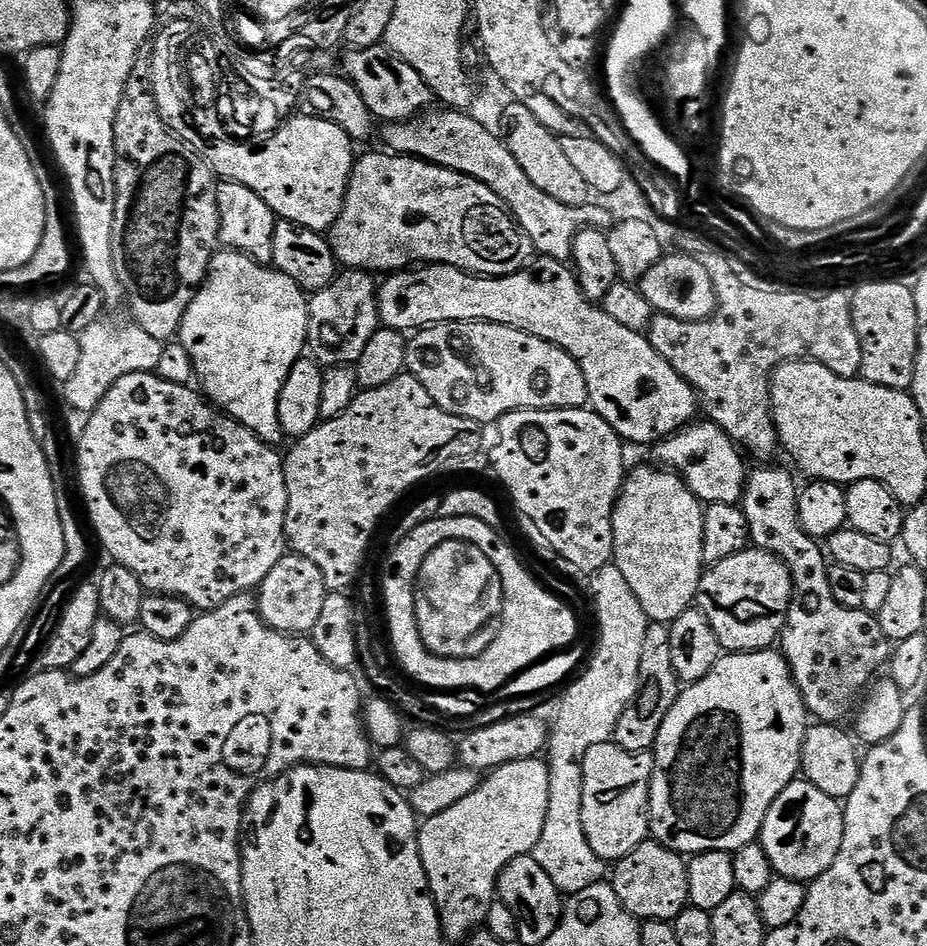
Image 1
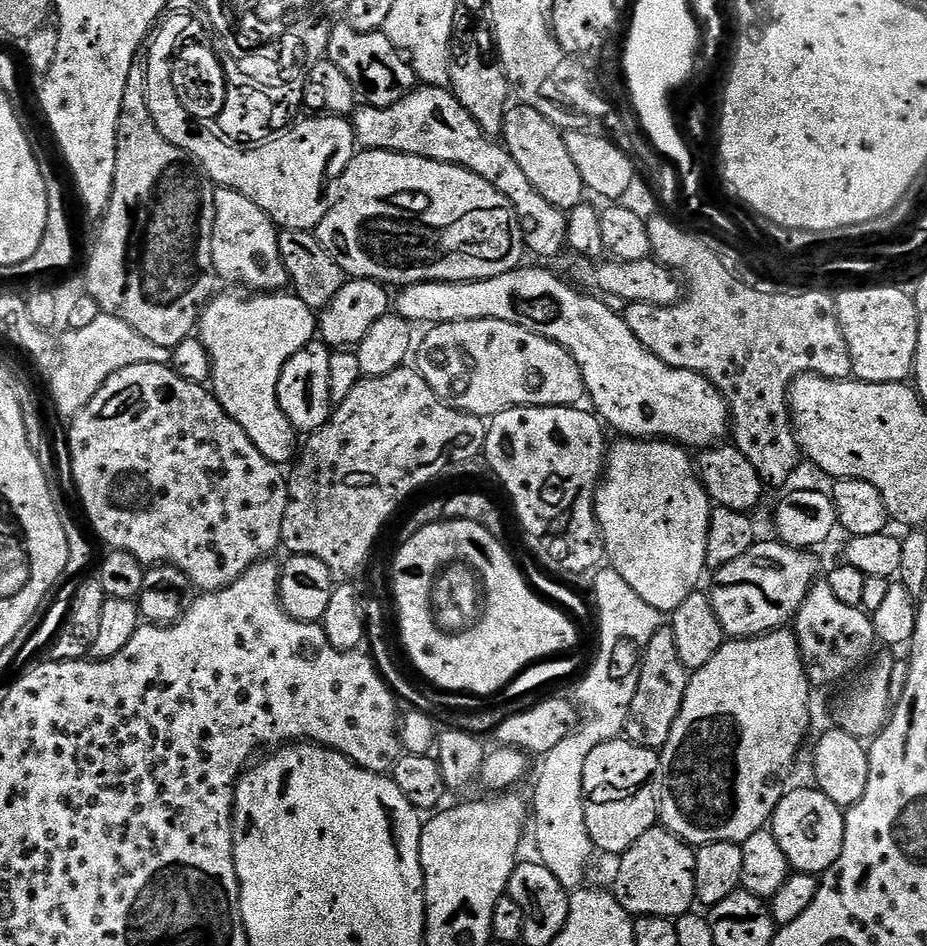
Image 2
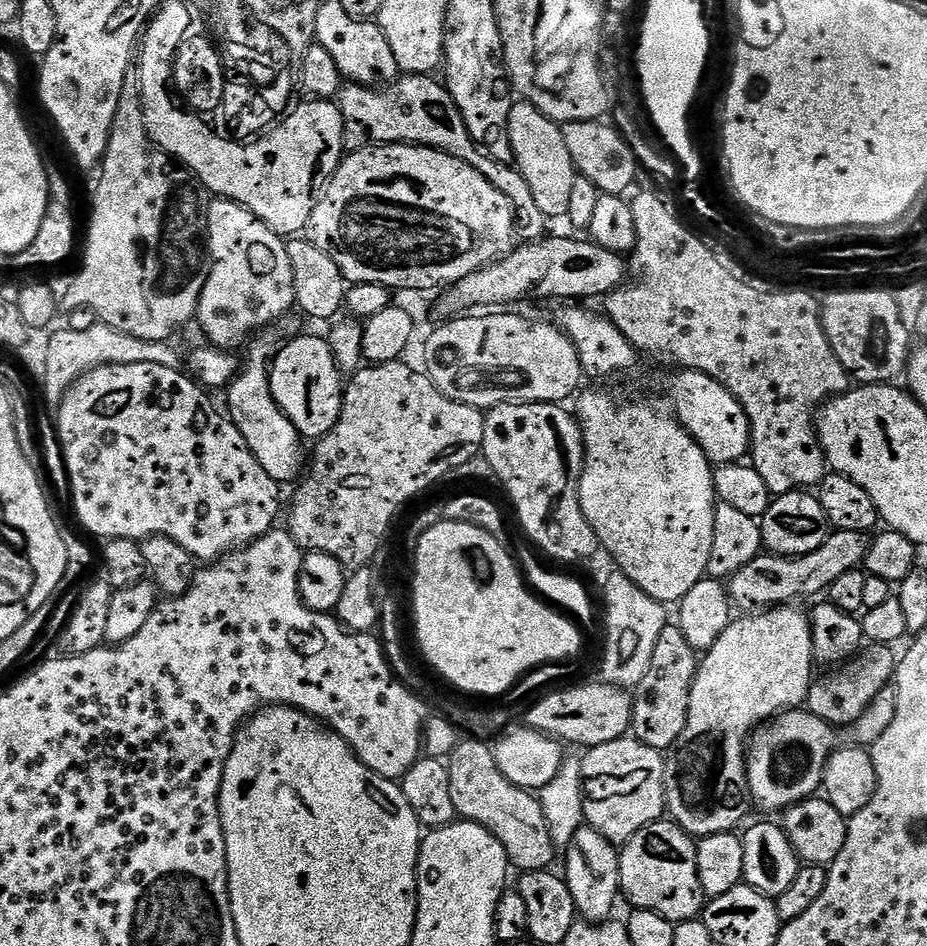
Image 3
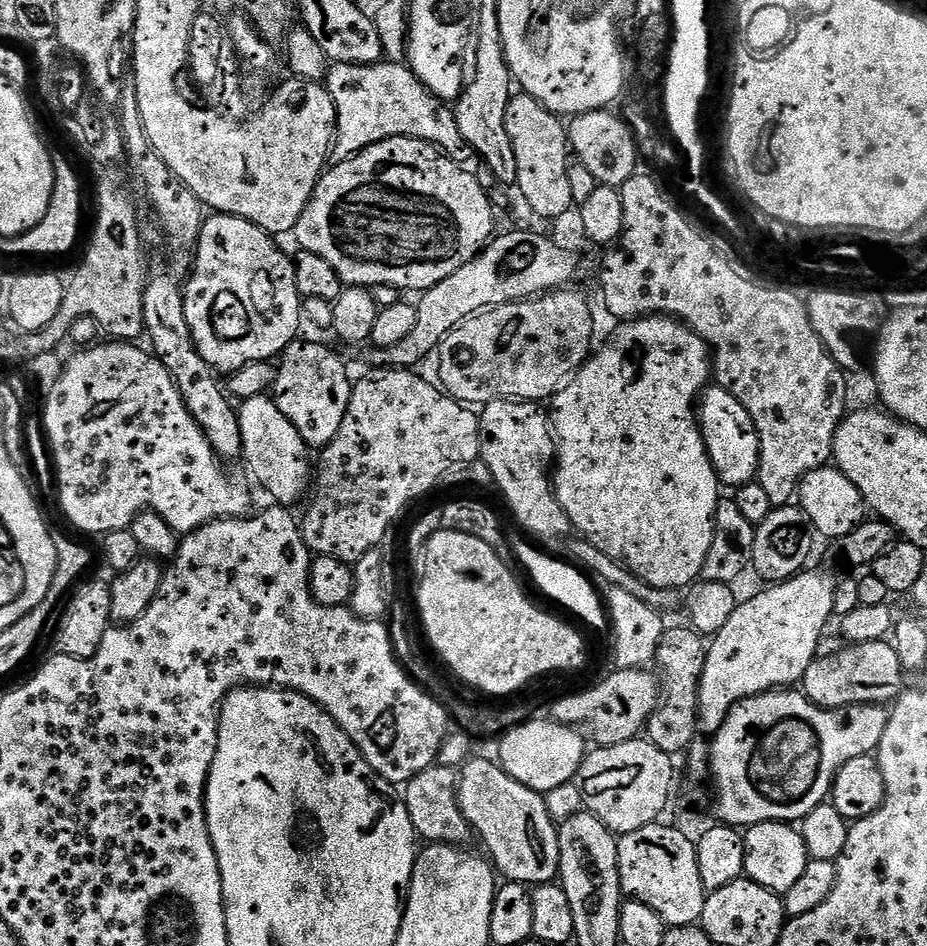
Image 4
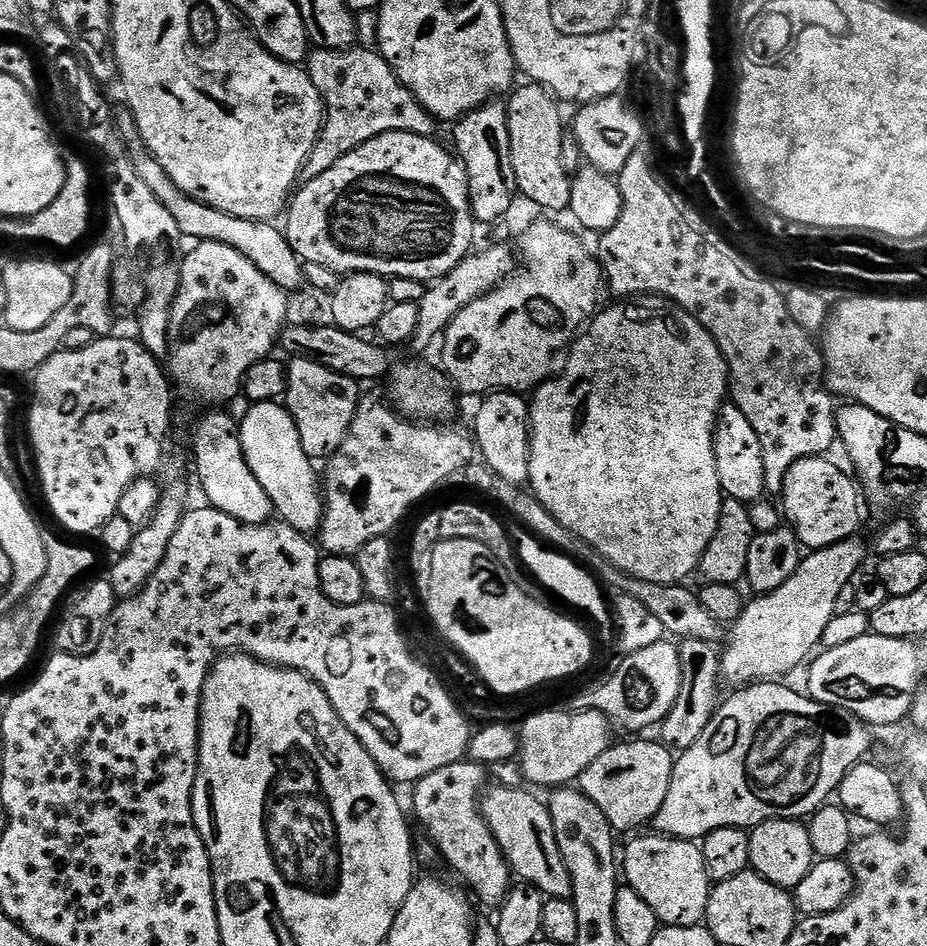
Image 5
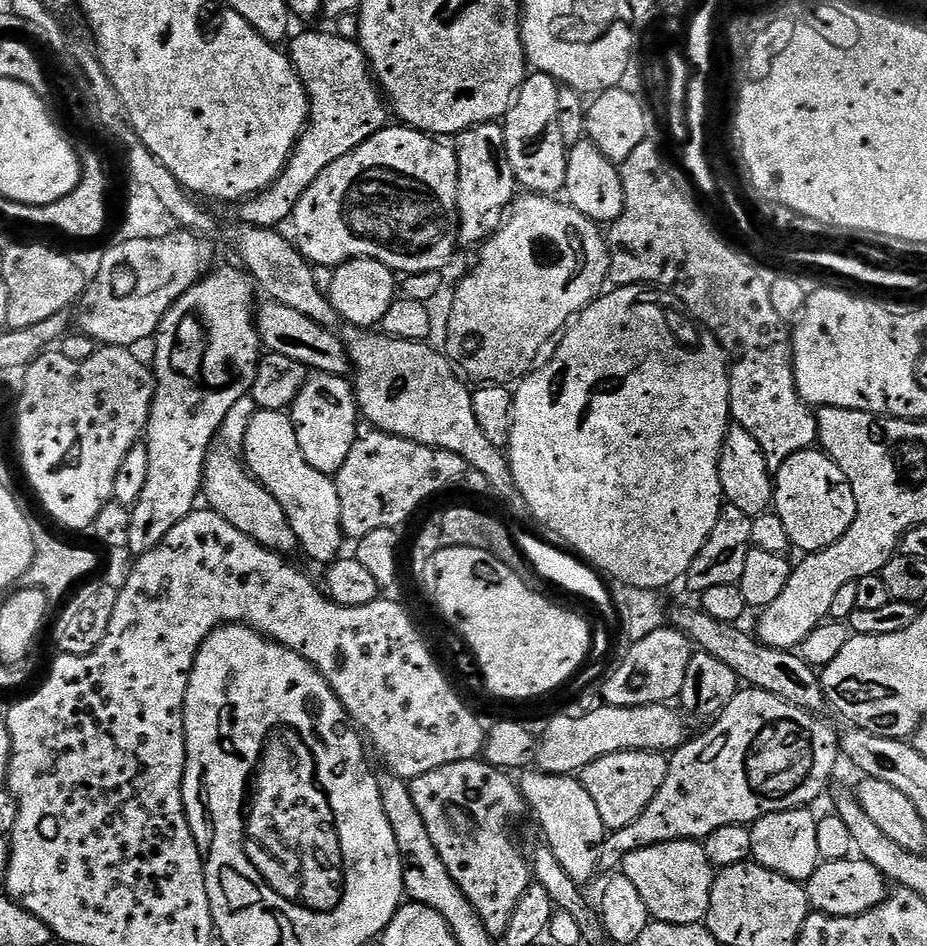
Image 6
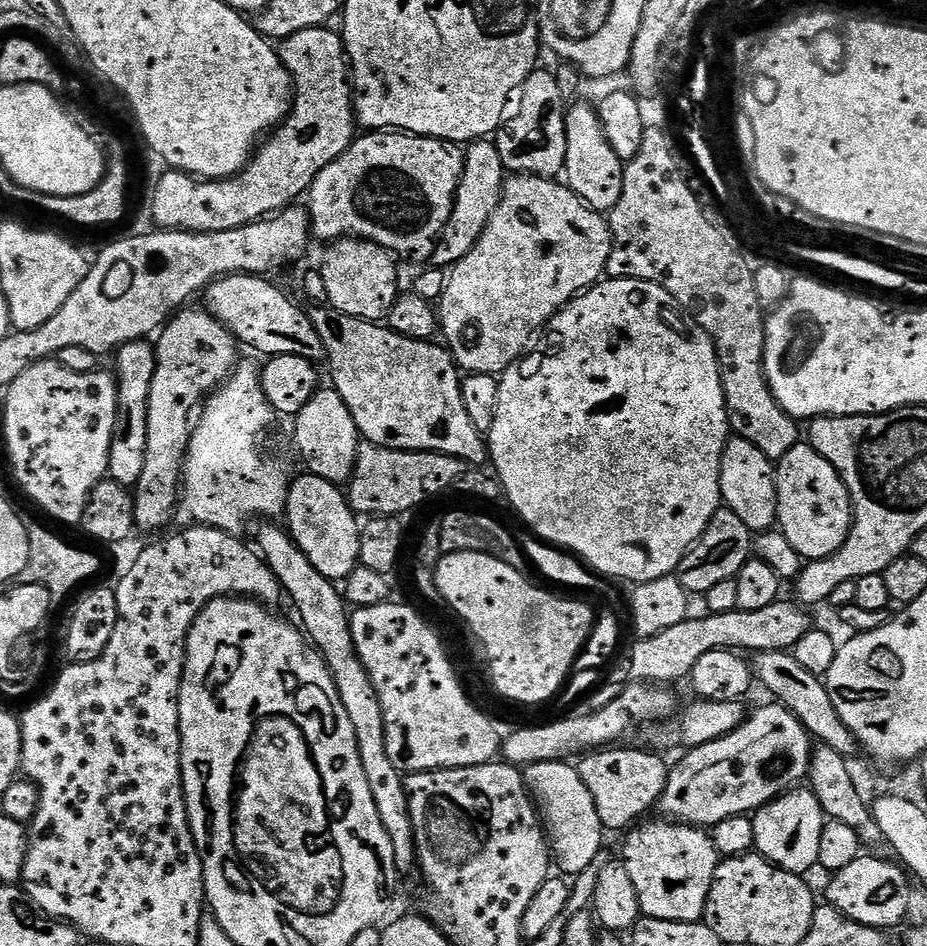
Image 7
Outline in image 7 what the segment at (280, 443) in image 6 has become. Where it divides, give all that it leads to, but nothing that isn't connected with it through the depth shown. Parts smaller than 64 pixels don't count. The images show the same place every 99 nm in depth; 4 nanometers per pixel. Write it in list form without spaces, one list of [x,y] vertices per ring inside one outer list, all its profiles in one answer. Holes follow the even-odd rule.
[[[311,474],[303,475],[297,480],[295,477],[288,490],[286,527],[318,574],[333,582],[343,582],[360,564],[361,521],[337,485]]]

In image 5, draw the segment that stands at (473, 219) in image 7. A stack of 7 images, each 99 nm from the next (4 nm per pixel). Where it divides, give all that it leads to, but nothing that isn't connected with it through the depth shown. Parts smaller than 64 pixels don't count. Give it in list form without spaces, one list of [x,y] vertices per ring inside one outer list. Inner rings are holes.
[[[489,102],[472,112],[461,116],[455,121],[452,140],[456,143],[455,155],[463,164],[468,175],[468,193],[472,203],[472,217],[477,225],[496,224],[512,208],[512,203],[518,200],[518,189],[514,178],[514,162],[510,158],[510,134],[508,133],[508,109],[503,103]]]

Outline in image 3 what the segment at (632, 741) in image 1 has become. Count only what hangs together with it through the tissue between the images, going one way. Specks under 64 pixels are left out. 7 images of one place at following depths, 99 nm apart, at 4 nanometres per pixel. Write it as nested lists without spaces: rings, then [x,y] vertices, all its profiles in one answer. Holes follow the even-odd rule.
[[[679,626],[664,628],[662,634],[658,634],[654,655],[650,657],[650,670],[646,670],[646,678],[638,682],[632,696],[630,732],[635,739],[664,754],[674,746],[674,742],[678,742],[678,738],[682,738],[697,667],[698,653],[690,646],[690,642],[686,642],[686,634],[682,634]]]

